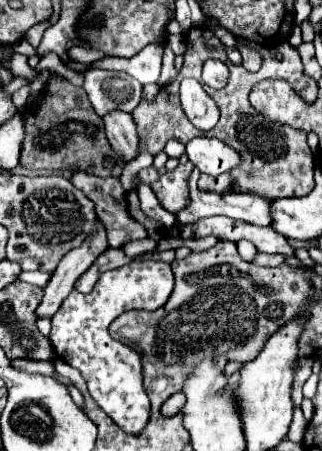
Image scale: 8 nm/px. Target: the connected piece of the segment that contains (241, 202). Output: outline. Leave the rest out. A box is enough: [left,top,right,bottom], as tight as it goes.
[177,171,271,225]

